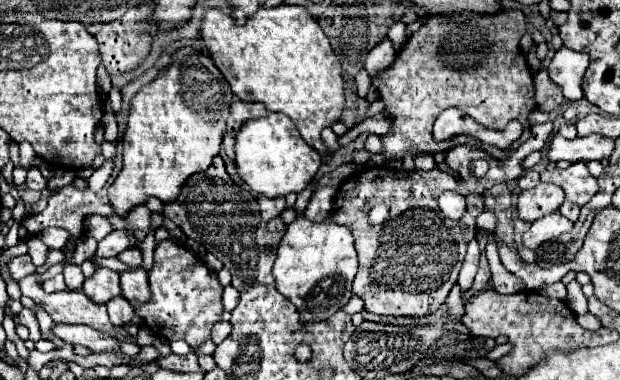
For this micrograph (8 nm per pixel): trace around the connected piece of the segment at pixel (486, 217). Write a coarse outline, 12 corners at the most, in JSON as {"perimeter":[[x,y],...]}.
{"perimeter":[[483,211],[476,219],[480,229],[494,232],[497,218]]}

